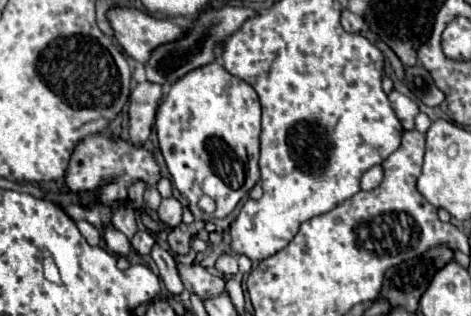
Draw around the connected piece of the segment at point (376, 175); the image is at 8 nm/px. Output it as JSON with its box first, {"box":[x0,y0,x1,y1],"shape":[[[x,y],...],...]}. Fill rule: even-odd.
{"box":[362,166,382,190],"shape":[[[372,166],[370,170],[364,172],[362,176],[362,190],[372,190],[380,184],[382,180],[382,166]]]}

